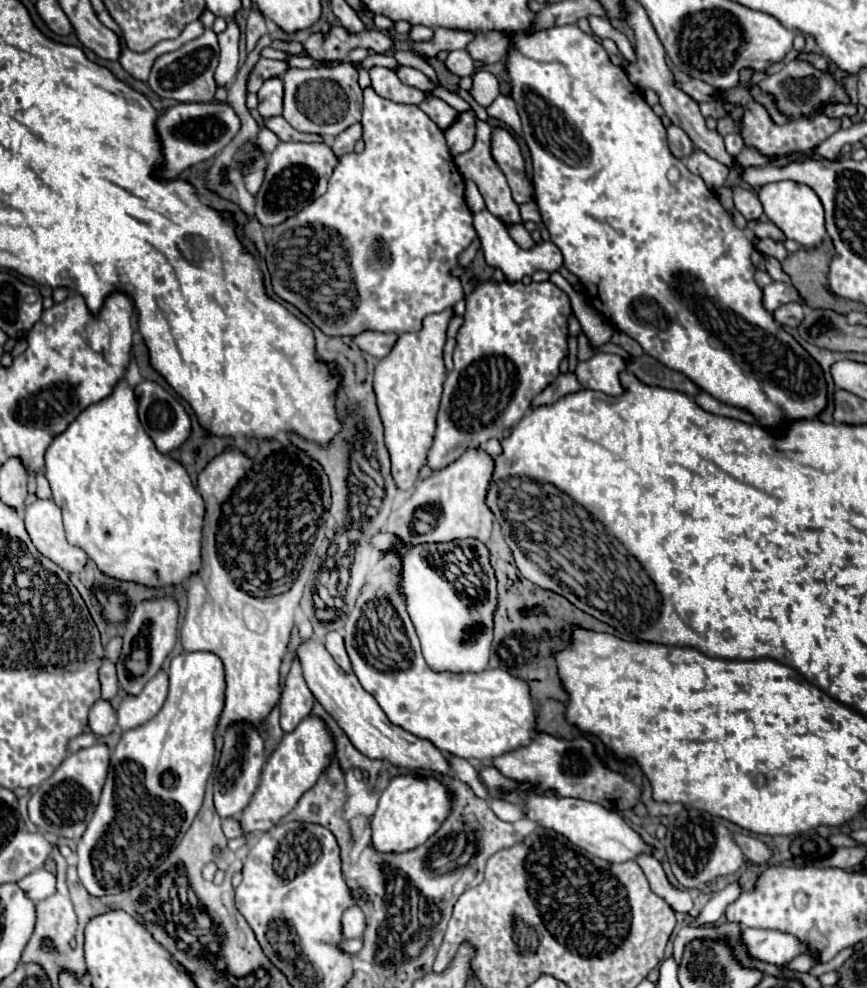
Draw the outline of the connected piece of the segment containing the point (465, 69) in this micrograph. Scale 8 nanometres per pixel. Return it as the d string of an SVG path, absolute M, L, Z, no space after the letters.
M453 50L447 60L445 66L451 74L463 78L463 76L471 76L473 74L473 58L465 52L465 50Z

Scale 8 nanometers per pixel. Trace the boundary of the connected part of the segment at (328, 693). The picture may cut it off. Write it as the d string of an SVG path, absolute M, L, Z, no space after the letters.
M315 640L301 644L299 658L301 658L301 666L303 666L305 680L309 684L309 690L321 702L321 706L331 714L331 718L339 724L339 728L349 736L351 744L361 754L373 760L387 760L395 768L433 770L439 776L445 776L451 772L451 766L443 756L443 752L437 750L429 740L415 738L407 730L391 724L383 714L383 710L379 708L379 704L375 702L375 698L361 688L359 680L353 674L343 672L335 664L335 660L331 658L331 654L325 650L323 644Z

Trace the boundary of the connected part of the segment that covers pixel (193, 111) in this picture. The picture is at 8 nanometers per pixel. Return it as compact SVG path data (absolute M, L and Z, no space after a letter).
M217 102L177 104L169 108L157 120L157 130L163 140L163 156L165 156L165 166L157 174L161 178L175 178L185 168L203 162L207 158L213 158L237 136L239 128L241 120L229 104L217 104Z

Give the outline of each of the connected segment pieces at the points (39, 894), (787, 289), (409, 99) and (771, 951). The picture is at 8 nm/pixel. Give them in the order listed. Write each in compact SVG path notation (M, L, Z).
M41 868L41 870L35 870L33 874L21 878L17 882L17 886L21 886L21 890L25 890L25 894L29 894L29 898L33 898L33 902L37 902L55 892L55 876L51 872L47 872L45 868Z
M773 282L763 288L763 306L773 312L777 306L783 306L785 302L801 302L801 296L797 294L797 288L793 284Z
M371 68L371 86L373 90L391 100L391 102L399 102L399 104L421 104L423 102L423 92L421 90L413 90L413 86L405 86L393 70L389 68Z
M745 928L741 930L741 942L745 944L747 954L753 960L761 960L769 964L785 964L795 956L807 952L807 946L801 944L795 936L779 930Z

